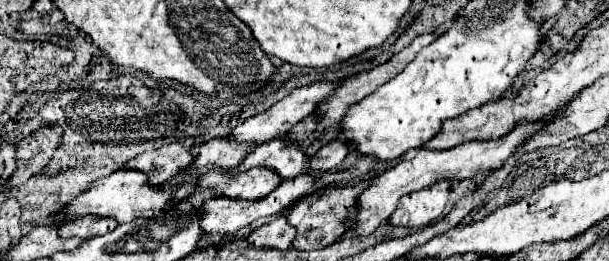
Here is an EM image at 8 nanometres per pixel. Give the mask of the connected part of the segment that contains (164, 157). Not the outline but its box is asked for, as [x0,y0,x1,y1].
[123,143,193,183]

